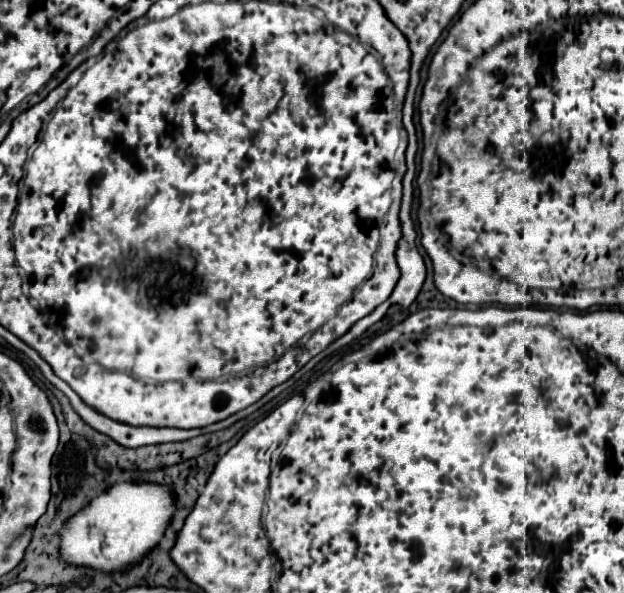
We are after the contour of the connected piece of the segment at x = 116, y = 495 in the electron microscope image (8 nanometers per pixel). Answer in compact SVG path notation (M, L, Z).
M120 483L112 485L104 497L96 497L88 509L68 519L62 529L60 547L68 563L88 565L102 571L118 571L122 567L134 565L146 557L146 553L160 543L168 521L172 519L174 501L168 497L164 485L148 483Z

